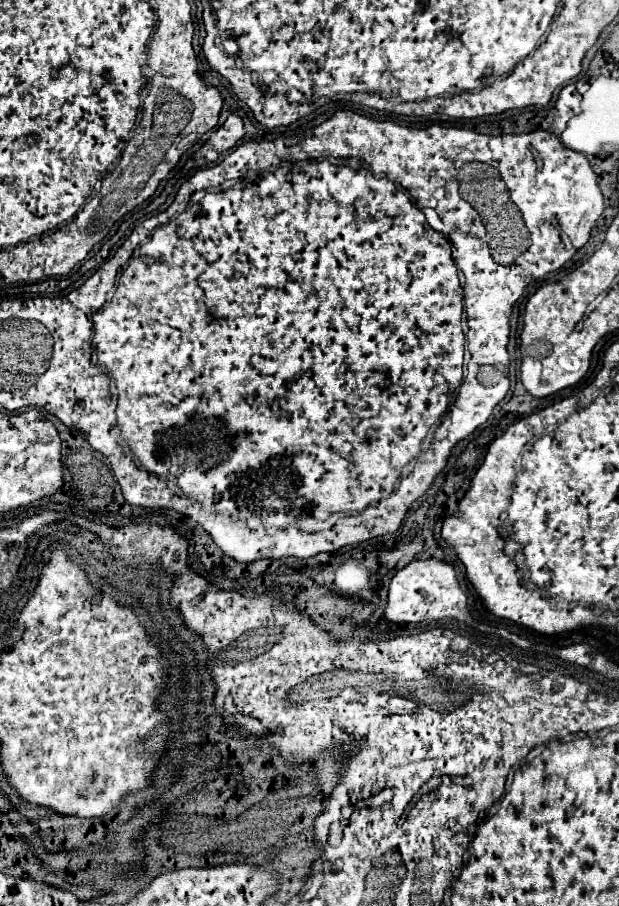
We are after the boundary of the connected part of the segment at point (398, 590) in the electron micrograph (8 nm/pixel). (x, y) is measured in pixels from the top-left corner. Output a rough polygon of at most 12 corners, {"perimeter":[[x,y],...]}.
{"perimeter":[[416,559],[390,583],[386,619],[470,623],[454,567]]}

